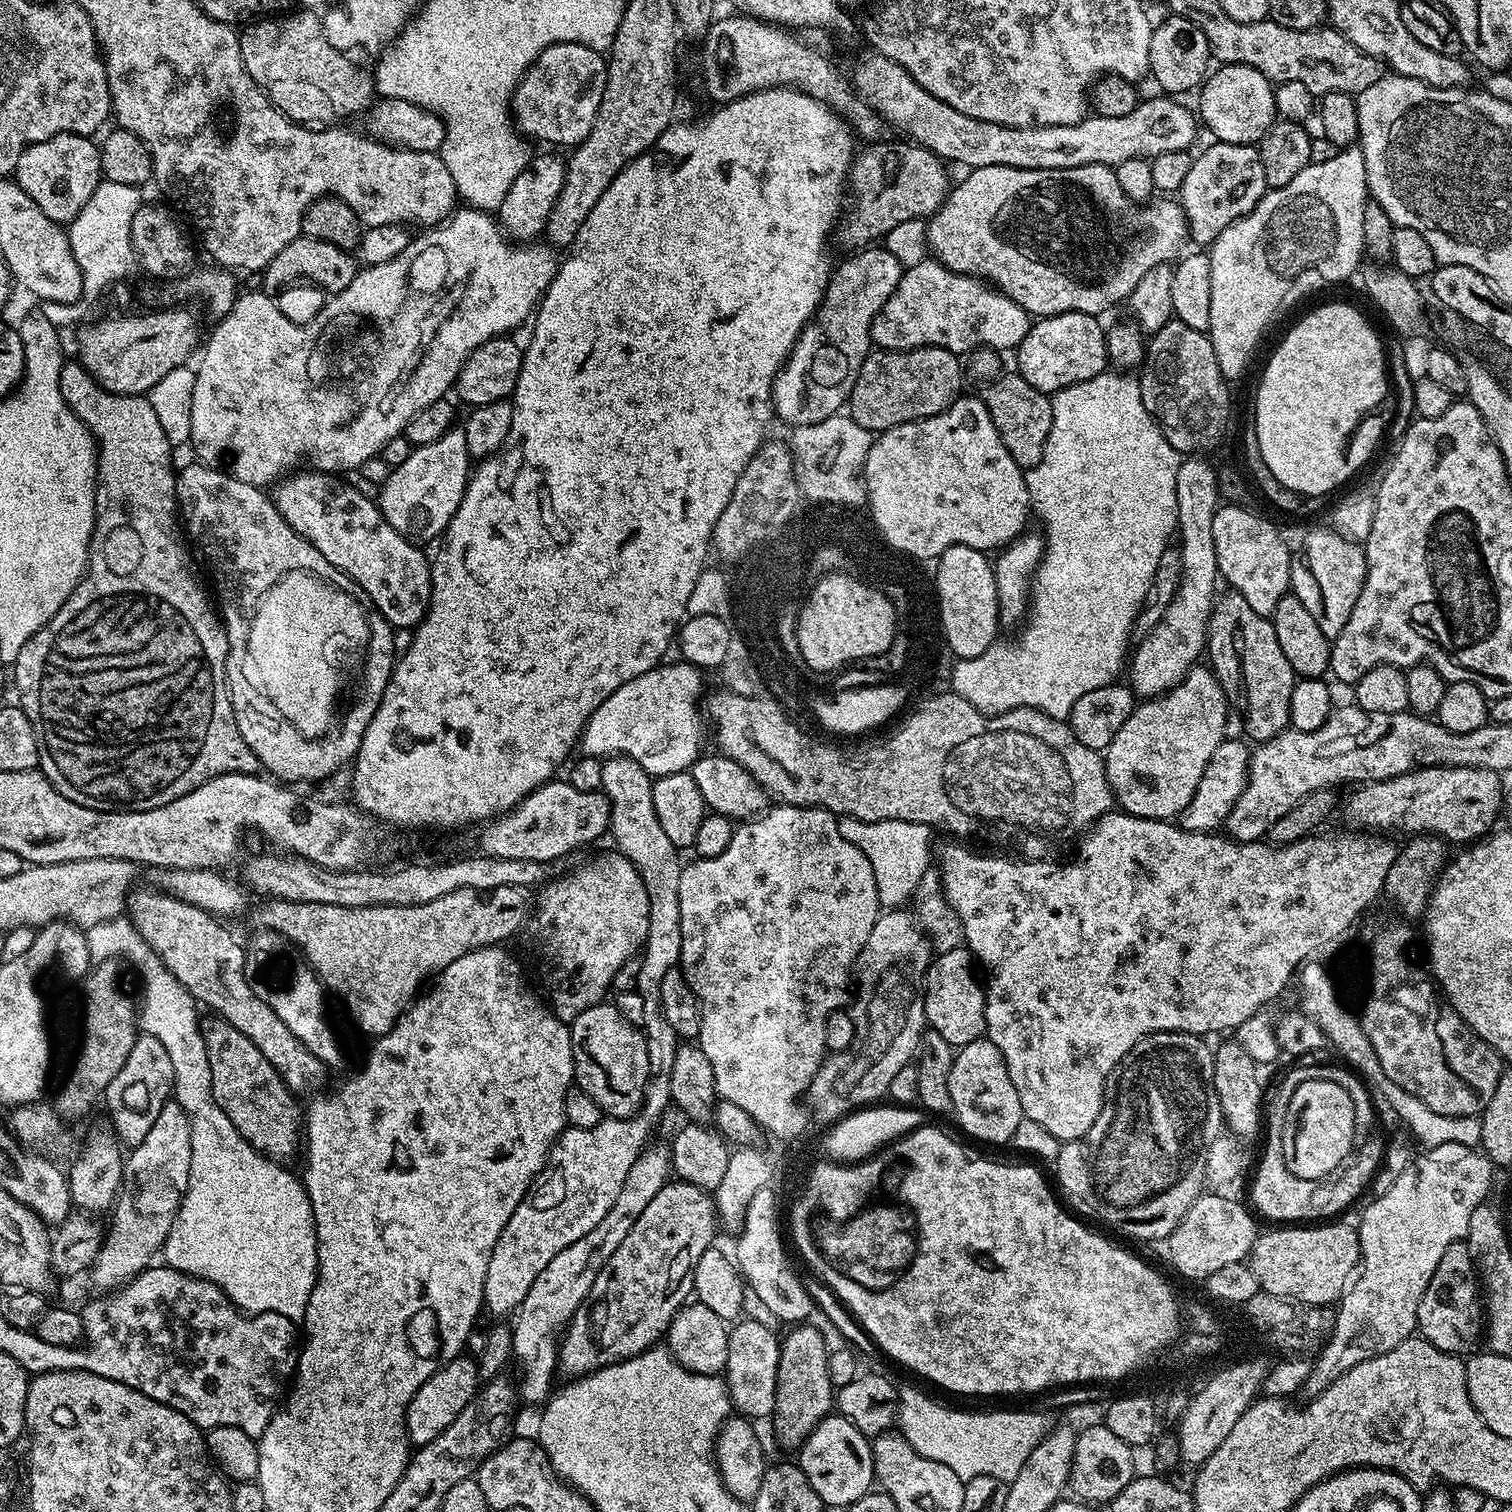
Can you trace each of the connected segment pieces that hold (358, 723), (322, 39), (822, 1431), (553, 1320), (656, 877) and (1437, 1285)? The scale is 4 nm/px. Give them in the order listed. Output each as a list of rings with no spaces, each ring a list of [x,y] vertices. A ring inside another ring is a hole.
[[[383,614],[372,616],[372,632],[376,632],[376,640],[372,640],[372,649],[362,667],[364,677],[360,680],[360,693],[357,694],[356,701],[349,706],[348,713],[339,717],[334,731],[321,737],[324,744],[308,744],[310,738],[300,740],[300,732],[296,732],[292,724],[284,724],[284,720],[276,716],[276,708],[272,708],[272,704],[256,704],[252,696],[236,696],[236,702],[232,705],[236,725],[242,738],[246,738],[246,746],[254,750],[265,773],[273,772],[268,774],[277,781],[300,786],[296,784],[312,784],[315,780],[326,779],[327,776],[328,779],[335,777],[337,772],[347,769],[355,761],[362,746],[362,738],[366,734],[366,726],[370,726],[370,718],[374,718],[382,702],[382,694],[390,682],[398,659],[397,633],[392,624],[386,622]]]
[[[312,10],[300,11],[280,14],[275,18],[260,18],[251,26],[245,27],[245,32],[239,33],[242,62],[250,78],[254,78],[254,82],[268,96],[268,101],[285,117],[312,131],[323,131],[341,123],[341,119],[346,116],[358,112],[367,113],[377,99],[378,93],[373,77],[369,73],[367,76],[352,61],[351,55],[339,52],[326,38],[321,17]]]
[[[829,1414],[804,1440],[798,1449],[798,1463],[806,1474],[814,1494],[829,1509],[847,1509],[874,1488],[875,1468],[869,1437],[861,1434],[844,1416]]]
[[[645,1147],[634,1166],[630,1166],[630,1174],[626,1174],[626,1182],[622,1182],[622,1194],[618,1194],[606,1218],[602,1218],[602,1222],[598,1222],[598,1226],[594,1226],[590,1234],[582,1234],[578,1242],[570,1242],[566,1250],[554,1254],[554,1259],[546,1265],[546,1270],[542,1270],[542,1274],[534,1278],[530,1294],[526,1294],[526,1298],[516,1309],[516,1321],[511,1321],[510,1327],[514,1364],[516,1362],[520,1367],[518,1396],[521,1401],[544,1402],[549,1399],[553,1391],[552,1375],[557,1375],[558,1372],[558,1344],[555,1339],[552,1341],[551,1332],[556,1327],[559,1329],[567,1325],[570,1314],[588,1296],[588,1291],[594,1286],[594,1278],[598,1278],[610,1254],[614,1254],[614,1250],[622,1246],[622,1238],[630,1234],[630,1226],[634,1226],[638,1214],[642,1214],[642,1210],[646,1210],[646,1206],[654,1199],[654,1194],[658,1194],[658,1190],[662,1190],[662,1186],[669,1183],[672,1172],[671,1151],[667,1147],[652,1147]]]
[[[609,756],[602,763],[602,782],[604,796],[610,802],[608,826],[610,836],[616,839],[615,847],[621,856],[626,857],[636,867],[646,886],[650,906],[650,926],[644,939],[642,959],[639,968],[644,972],[644,980],[649,986],[658,986],[669,979],[671,968],[680,962],[682,950],[682,914],[678,902],[680,889],[681,853],[666,838],[662,824],[654,814],[652,798],[653,777],[638,766],[629,756]]]
[[[1449,1243],[1439,1253],[1432,1269],[1430,1286],[1426,1286],[1422,1302],[1418,1302],[1416,1326],[1423,1339],[1430,1341],[1438,1350],[1449,1352],[1451,1356],[1467,1358],[1481,1347],[1482,1333],[1486,1328],[1482,1319],[1482,1292],[1467,1243]]]

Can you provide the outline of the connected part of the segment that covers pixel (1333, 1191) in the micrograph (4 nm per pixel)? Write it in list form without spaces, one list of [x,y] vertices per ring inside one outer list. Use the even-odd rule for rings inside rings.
[[[1268,1136],[1264,1140],[1264,1149],[1260,1152],[1260,1161],[1256,1164],[1256,1177],[1252,1180],[1252,1204],[1251,1207],[1255,1209],[1261,1217],[1265,1216],[1268,1220],[1276,1220],[1272,1222],[1279,1222],[1284,1226],[1296,1226],[1301,1222],[1328,1222],[1336,1216],[1339,1212],[1344,1212],[1356,1199],[1359,1198],[1363,1192],[1369,1191],[1372,1178],[1378,1171],[1378,1156],[1374,1153],[1360,1152],[1354,1150],[1344,1161],[1344,1163],[1337,1166],[1329,1176],[1323,1176],[1321,1180],[1307,1180],[1306,1178],[1298,1178],[1294,1173],[1288,1169],[1288,1163],[1284,1161],[1284,1153],[1281,1145],[1272,1136]]]

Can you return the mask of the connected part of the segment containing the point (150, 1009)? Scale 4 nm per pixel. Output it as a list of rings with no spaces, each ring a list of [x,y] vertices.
[[[121,914],[115,916],[113,920],[106,922],[98,922],[93,928],[87,929],[84,937],[83,947],[88,948],[90,955],[96,959],[96,962],[116,962],[112,960],[125,960],[132,968],[140,971],[140,980],[144,983],[144,997],[138,1000],[138,1028],[145,1036],[156,1036],[158,1042],[162,1042],[162,1046],[166,1046],[166,1054],[170,1054],[170,1062],[174,1065],[174,1082],[172,1090],[174,1099],[184,1108],[185,1114],[188,1115],[190,1124],[190,1170],[188,1189],[181,1198],[180,1208],[176,1212],[173,1224],[170,1226],[169,1234],[165,1239],[162,1249],[163,1263],[169,1268],[178,1270],[179,1272],[187,1272],[189,1276],[196,1276],[200,1280],[208,1280],[211,1284],[216,1284],[228,1296],[229,1300],[245,1314],[255,1314],[258,1312],[277,1312],[286,1318],[290,1318],[294,1322],[300,1322],[304,1319],[304,1311],[306,1310],[306,1302],[310,1298],[310,1294],[316,1285],[316,1223],[312,1217],[312,1203],[304,1194],[304,1185],[299,1179],[296,1180],[287,1172],[283,1163],[275,1160],[269,1160],[267,1156],[254,1146],[250,1146],[250,1142],[246,1142],[246,1138],[242,1138],[242,1134],[238,1134],[238,1130],[234,1126],[234,1122],[230,1122],[230,1118],[226,1118],[226,1114],[222,1110],[222,1106],[218,1106],[218,1102],[214,1098],[214,1086],[212,1085],[212,1075],[210,1074],[210,1058],[206,1058],[206,1042],[204,1041],[204,1033],[202,1031],[202,1020],[200,1024],[200,1016],[196,1013],[198,1002],[190,993],[180,985],[178,978],[174,978],[174,974],[170,974],[170,970],[161,962],[160,957],[156,955],[152,947],[142,938],[142,934],[138,934],[138,930],[132,925],[131,919],[127,915]]]

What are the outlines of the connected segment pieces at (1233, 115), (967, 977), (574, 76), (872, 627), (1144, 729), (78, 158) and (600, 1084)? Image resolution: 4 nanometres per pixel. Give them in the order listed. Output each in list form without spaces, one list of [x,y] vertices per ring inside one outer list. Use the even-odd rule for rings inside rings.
[[[1220,64],[1217,69],[1205,79],[1198,92],[1198,116],[1203,127],[1205,124],[1221,144],[1259,145],[1260,139],[1278,119],[1273,81],[1245,64]]]
[[[961,946],[941,952],[929,963],[922,981],[924,993],[924,1019],[933,1032],[942,1034],[953,1049],[965,1048],[970,1042],[981,1039],[987,1033],[986,1010],[984,1009],[985,989],[972,973],[974,957],[967,947]]]
[[[555,44],[542,50],[512,94],[510,111],[519,131],[533,141],[545,140],[548,146],[580,144],[594,126],[607,77],[605,57],[585,44]]]
[[[832,576],[832,580],[824,580],[820,584],[820,588],[814,589],[812,604],[806,605],[806,617],[802,622],[802,632],[797,637],[797,647],[808,666],[815,671],[832,674],[835,668],[840,668],[843,664],[852,664],[855,660],[864,662],[868,657],[868,652],[881,652],[884,649],[884,644],[889,644],[892,640],[892,628],[888,625],[890,621],[892,621],[892,608],[888,608],[888,604],[884,604],[882,597],[876,596],[876,592],[868,592],[868,588],[860,588],[860,584],[852,584],[852,580],[840,580],[840,576]]]
[[[1208,666],[1190,669],[1170,691],[1137,703],[1130,718],[1122,722],[1122,730],[1114,734],[1114,742],[1110,742],[1103,753],[1104,769],[1115,803],[1131,816],[1167,821],[1179,817],[1190,798],[1194,798],[1194,790],[1198,790],[1198,782],[1202,782],[1202,774],[1214,750],[1218,750],[1226,738],[1227,732],[1224,731],[1228,728],[1228,712],[1230,713],[1228,695]]]
[[[77,132],[54,134],[42,142],[32,144],[18,158],[14,179],[26,195],[38,202],[38,210],[55,224],[67,226],[90,202],[90,194],[102,179],[100,174],[100,149],[95,139],[80,136]]]
[[[601,1002],[582,1010],[578,1018],[571,1021],[572,1049],[574,1050],[574,1084],[581,1088],[600,1107],[601,1113],[608,1118],[634,1116],[644,1102],[644,1091],[647,1089],[650,1074],[647,1058],[647,1038],[635,1024],[631,1024],[619,1008],[612,1002]]]

